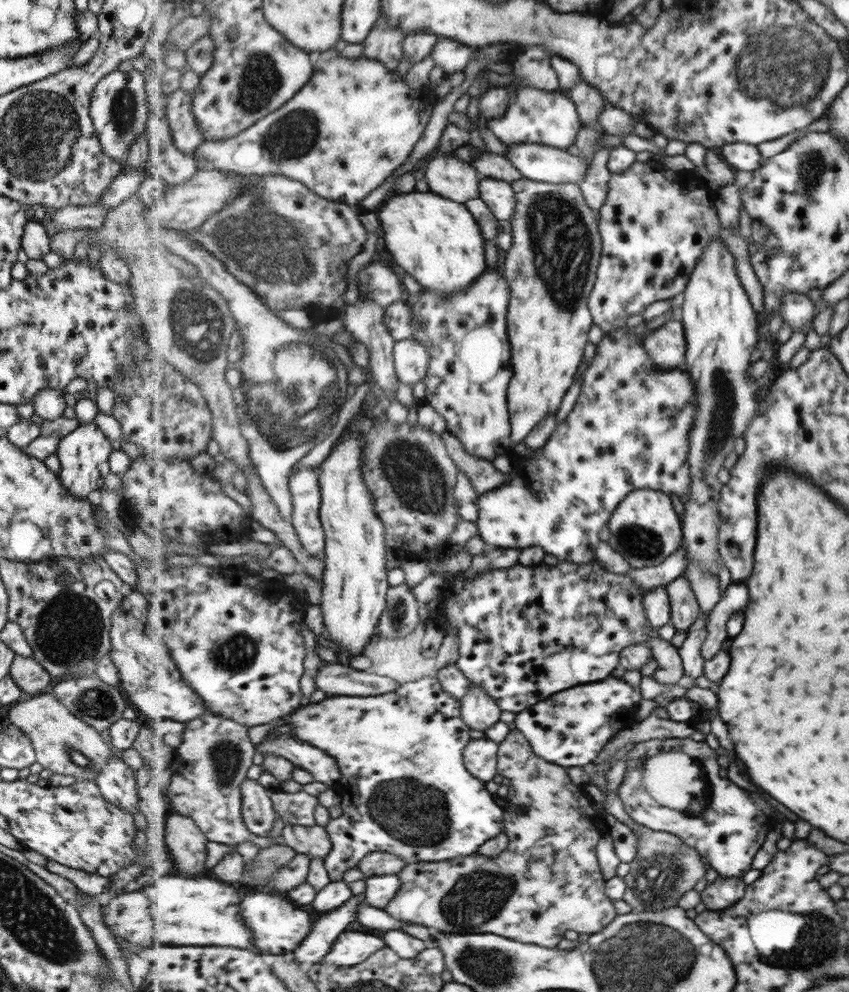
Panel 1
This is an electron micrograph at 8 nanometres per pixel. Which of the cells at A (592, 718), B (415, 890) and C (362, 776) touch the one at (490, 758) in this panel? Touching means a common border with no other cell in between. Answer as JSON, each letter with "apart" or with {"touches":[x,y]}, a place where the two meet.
{"A":"apart","B":{"touches":[497,758]},"C":{"touches":[467,766]}}

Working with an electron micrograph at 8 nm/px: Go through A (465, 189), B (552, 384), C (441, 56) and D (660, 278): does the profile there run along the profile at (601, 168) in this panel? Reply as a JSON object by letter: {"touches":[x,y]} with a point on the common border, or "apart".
{"A":"apart","B":{"touches":[586,200]},"C":"apart","D":{"touches":[607,193]}}

